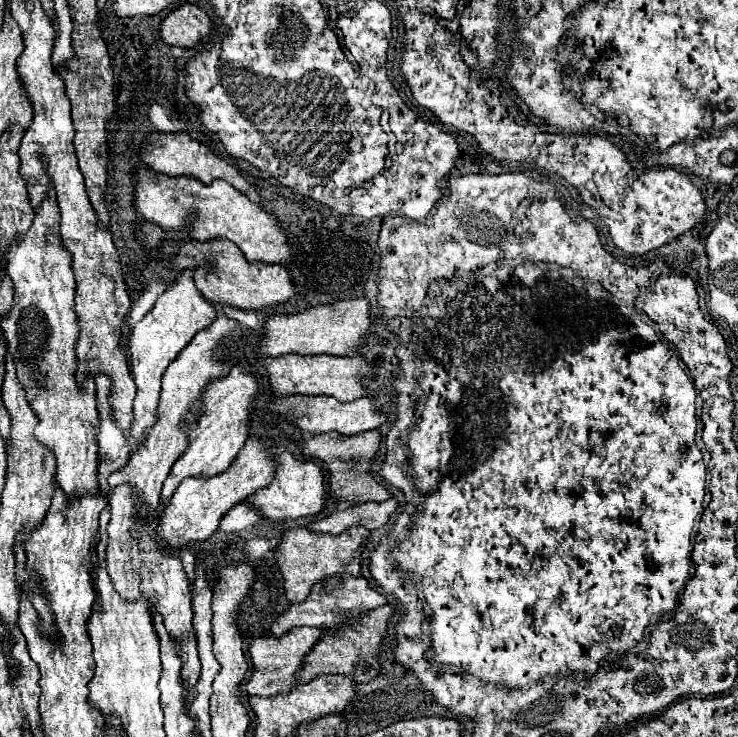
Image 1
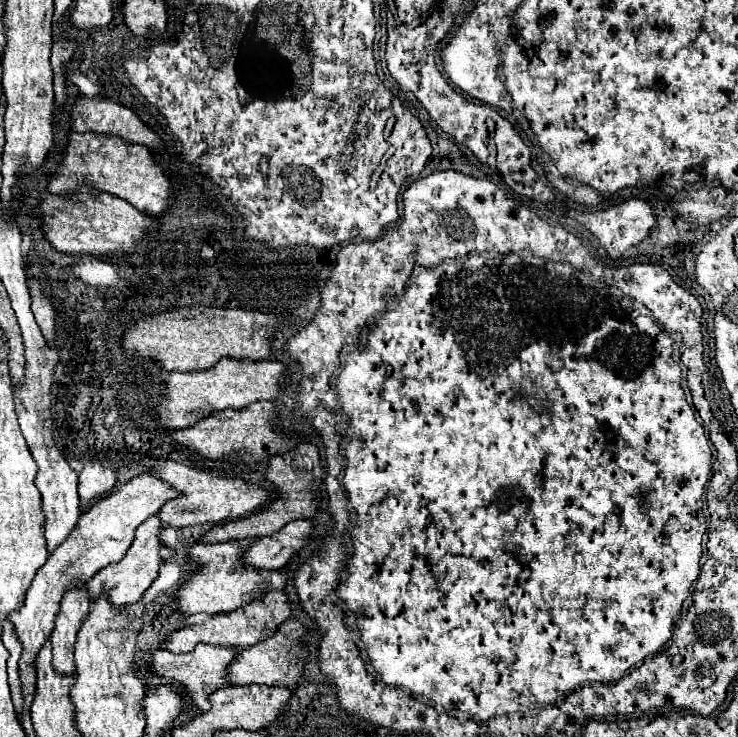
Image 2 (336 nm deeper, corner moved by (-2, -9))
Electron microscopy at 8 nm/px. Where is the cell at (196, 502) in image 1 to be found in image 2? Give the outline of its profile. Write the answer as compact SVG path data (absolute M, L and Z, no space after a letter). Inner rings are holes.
M157 516L147 518L147 522L143 522L143 524L137 528L135 540L133 540L129 552L125 554L125 558L123 558L121 562L117 562L117 564L105 566L101 572L97 572L97 574L85 584L89 598L95 600L95 598L99 598L99 596L105 594L115 610L121 610L121 608L125 608L125 606L129 606L129 604L139 602L141 596L145 594L145 590L147 590L147 588L151 586L151 582L157 578L157 570L159 570L159 566L161 566L161 562L163 562L163 560L159 558L159 550L163 548L163 544L159 542L159 532L161 532L161 528L163 528L163 524L159 522Z

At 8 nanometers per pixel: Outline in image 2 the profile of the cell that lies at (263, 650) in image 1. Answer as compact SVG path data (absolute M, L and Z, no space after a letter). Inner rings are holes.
M197 644L195 650L187 652L187 654L173 654L169 650L155 650L149 660L149 668L155 672L155 676L159 676L163 680L163 684L175 684L175 686L181 684L189 692L189 696L193 698L193 704L201 712L207 712L211 708L211 704L207 702L207 696L213 690L227 686L227 682L225 682L227 666L237 656L237 652L239 652L237 648L211 646L211 644Z

